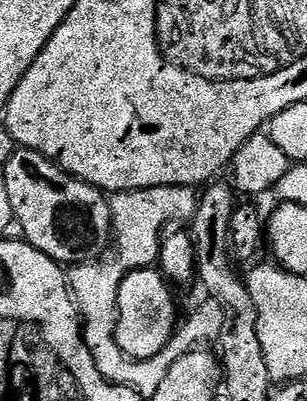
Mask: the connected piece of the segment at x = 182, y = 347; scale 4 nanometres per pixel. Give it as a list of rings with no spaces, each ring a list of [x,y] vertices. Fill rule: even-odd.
[[[151,187],[137,191],[122,191],[110,199],[112,233],[110,246],[98,257],[73,266],[68,273],[69,291],[72,293],[77,314],[82,320],[84,344],[94,357],[94,365],[102,377],[110,383],[121,385],[155,385],[166,377],[169,363],[188,351],[197,350],[198,345],[219,340],[222,329],[222,309],[218,304],[204,301],[200,307],[200,319],[177,326],[168,343],[168,348],[152,359],[130,359],[116,344],[116,303],[121,281],[129,271],[151,268],[159,260],[162,232],[171,219],[191,216],[198,202],[196,187]]]

